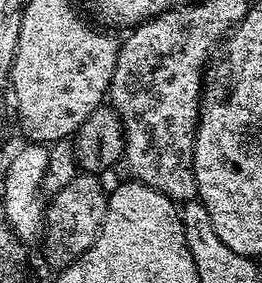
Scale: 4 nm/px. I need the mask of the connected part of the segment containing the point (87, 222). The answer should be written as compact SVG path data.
M78 174L48 201L43 241L49 247L49 256L57 266L64 266L82 256L101 233L109 201L107 188L101 185L101 180L102 177L97 174Z

